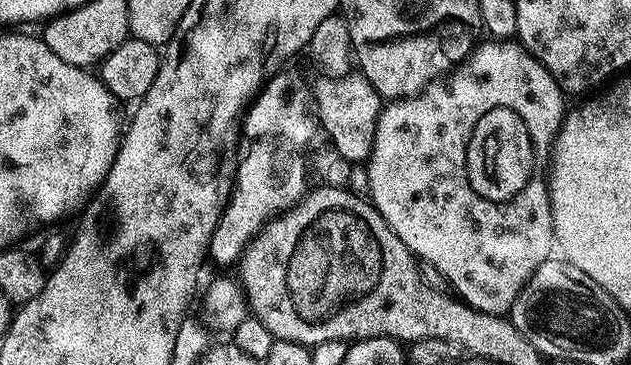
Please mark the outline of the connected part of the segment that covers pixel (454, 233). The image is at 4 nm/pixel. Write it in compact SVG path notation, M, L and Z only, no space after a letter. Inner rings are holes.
M478 41L473 51L456 63L444 80L433 80L412 96L395 98L382 105L381 114L377 117L373 147L367 159L367 194L396 236L407 244L410 252L422 263L434 265L443 274L446 283L451 288L453 286L452 291L458 299L467 303L472 310L505 316L512 311L519 292L531 280L539 264L546 262L554 253L549 198L539 198L539 208L529 208L527 196L521 196L511 208L489 212L487 206L497 202L481 204L481 200L473 200L473 196L463 194L463 202L467 202L467 206L461 206L461 148L465 146L465 150L469 150L481 120L485 120L491 110L503 110L505 106L511 106L519 110L523 118L527 118L533 142L552 151L553 138L557 135L567 109L567 98L551 72L547 72L545 65L530 50L525 49L520 41L488 41ZM473 202L475 208L485 206L485 212L473 212Z

